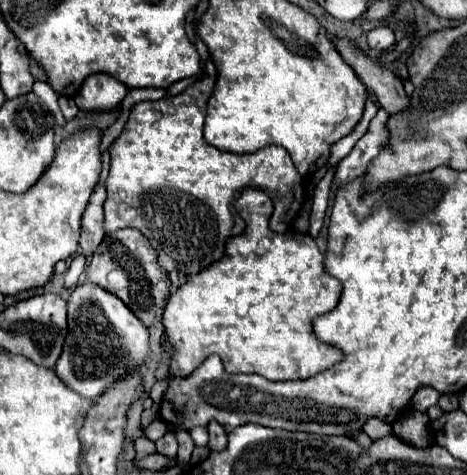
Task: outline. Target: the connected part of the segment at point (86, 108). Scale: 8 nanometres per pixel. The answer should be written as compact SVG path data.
M91 74L79 94L75 96L75 104L83 112L105 112L105 110L115 110L117 104L125 98L127 88L117 82L109 74Z

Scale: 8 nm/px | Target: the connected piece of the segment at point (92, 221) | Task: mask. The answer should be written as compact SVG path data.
M106 150L102 154L102 171L99 182L95 186L95 192L91 194L91 200L83 212L83 220L81 220L81 238L79 238L79 250L89 258L95 248L101 244L105 232L103 232L103 202L106 200L105 181L109 173L110 156Z

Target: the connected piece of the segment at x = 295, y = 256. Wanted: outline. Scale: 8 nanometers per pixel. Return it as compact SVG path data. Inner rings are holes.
M243 190L243 194L235 200L235 210L245 220L245 232L231 236L225 242L223 258L199 274L189 276L189 280L179 286L175 294L171 294L163 310L165 336L173 346L171 374L187 376L211 354L217 354L223 360L225 370L231 374L259 374L267 380L303 380L327 370L341 360L341 352L313 336L311 318L331 312L337 306L341 286L325 272L323 254L319 252L315 240L301 232L271 232L271 198L263 190Z

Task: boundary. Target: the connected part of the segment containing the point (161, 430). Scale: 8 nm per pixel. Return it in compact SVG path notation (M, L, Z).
M155 420L155 422L149 424L149 428L145 430L145 436L147 436L149 440L157 440L157 438L161 438L165 432L167 432L167 426L165 426L161 420Z

